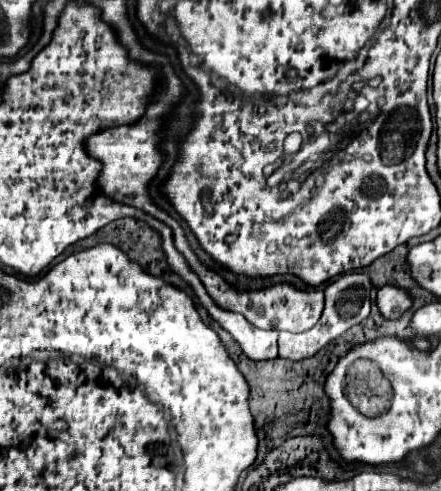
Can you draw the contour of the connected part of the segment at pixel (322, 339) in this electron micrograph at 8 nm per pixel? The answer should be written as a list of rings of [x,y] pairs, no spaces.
[[[342,274],[336,278],[332,284],[326,286],[326,306],[322,312],[322,318],[318,324],[302,334],[292,334],[292,332],[280,332],[278,338],[278,348],[280,348],[280,358],[288,360],[304,360],[314,354],[318,354],[324,346],[328,346],[332,340],[348,332],[352,326],[358,326],[362,320],[368,318],[370,314],[370,278],[364,274]]]

